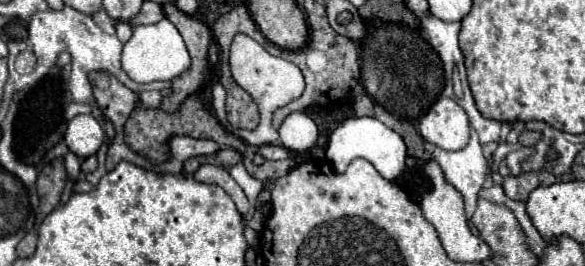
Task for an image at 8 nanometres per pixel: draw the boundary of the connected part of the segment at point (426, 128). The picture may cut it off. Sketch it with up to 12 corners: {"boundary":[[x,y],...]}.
{"boundary":[[439,98],[419,132],[443,150],[469,142],[469,116]]}

